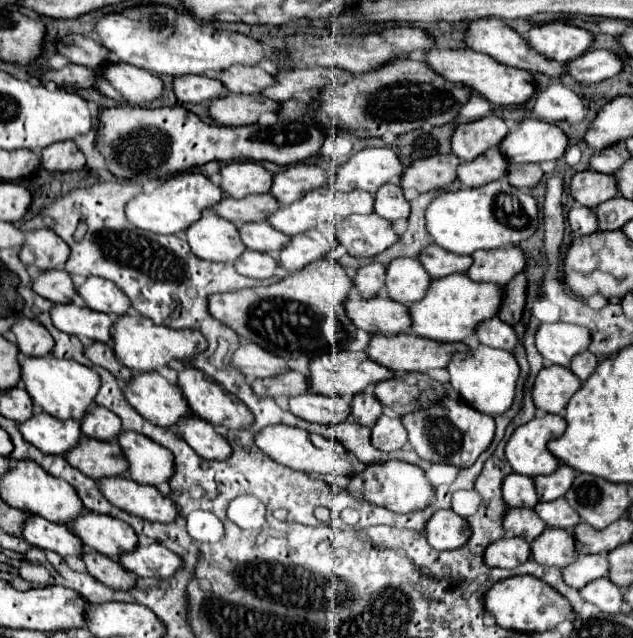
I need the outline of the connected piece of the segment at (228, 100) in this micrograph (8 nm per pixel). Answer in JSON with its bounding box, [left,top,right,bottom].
[209,94,281,126]

